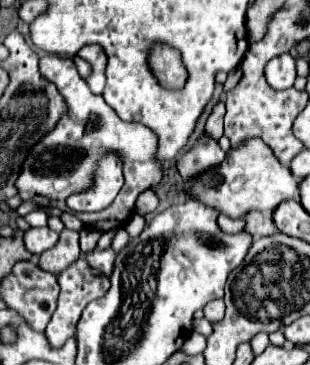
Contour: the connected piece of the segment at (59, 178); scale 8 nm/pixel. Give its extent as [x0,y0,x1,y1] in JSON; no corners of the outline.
[16,56,164,232]

